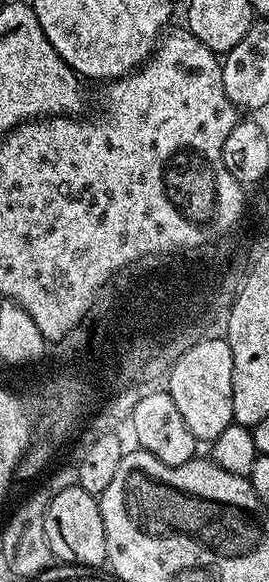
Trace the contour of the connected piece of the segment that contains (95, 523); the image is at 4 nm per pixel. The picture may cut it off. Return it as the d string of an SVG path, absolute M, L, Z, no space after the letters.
M70 483L50 494L45 511L45 539L49 539L52 558L71 565L103 565L105 551L105 523L101 523L101 507L96 494L85 491L77 483Z

